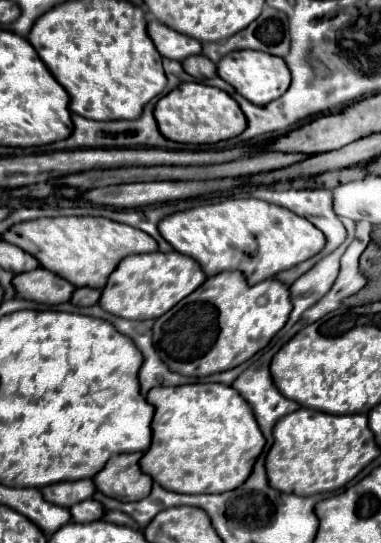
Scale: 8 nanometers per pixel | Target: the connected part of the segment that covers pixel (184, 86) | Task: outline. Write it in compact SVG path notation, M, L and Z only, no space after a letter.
M182 82L172 92L162 96L154 108L154 118L160 132L168 140L180 144L216 144L238 136L246 128L240 106L224 90L198 82Z

